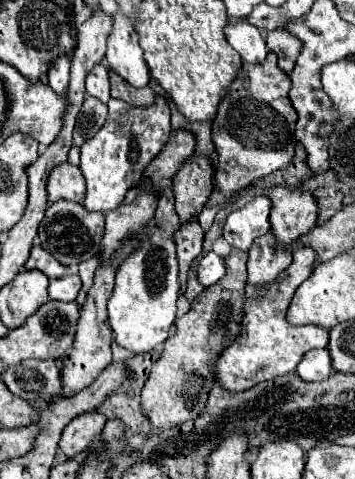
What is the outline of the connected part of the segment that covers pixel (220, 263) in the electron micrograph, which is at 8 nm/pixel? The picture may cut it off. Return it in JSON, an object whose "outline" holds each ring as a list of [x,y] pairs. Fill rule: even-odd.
{"outline":[[[207,253],[201,263],[199,263],[199,269],[197,269],[197,275],[199,275],[199,281],[205,285],[205,287],[211,287],[215,285],[217,281],[221,281],[227,273],[227,267],[225,267],[225,259],[219,257],[217,253]]]}

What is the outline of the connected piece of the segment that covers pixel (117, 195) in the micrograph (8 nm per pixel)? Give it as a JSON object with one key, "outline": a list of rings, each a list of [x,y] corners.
{"outline":[[[155,95],[155,103],[149,107],[127,105],[125,101],[111,99],[107,103],[109,115],[105,125],[81,145],[81,171],[87,181],[87,195],[83,205],[89,211],[111,211],[115,209],[125,193],[139,183],[143,169],[167,143],[171,129],[171,109],[163,95]]]}

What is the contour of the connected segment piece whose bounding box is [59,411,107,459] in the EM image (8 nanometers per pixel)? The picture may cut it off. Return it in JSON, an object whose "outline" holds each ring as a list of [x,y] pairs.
{"outline":[[[91,411],[91,413],[83,413],[79,417],[75,417],[65,429],[63,429],[63,435],[61,435],[61,441],[59,441],[59,447],[61,451],[71,459],[75,457],[77,453],[83,453],[91,447],[91,443],[99,437],[99,433],[103,431],[105,427],[105,417],[97,411]]]}

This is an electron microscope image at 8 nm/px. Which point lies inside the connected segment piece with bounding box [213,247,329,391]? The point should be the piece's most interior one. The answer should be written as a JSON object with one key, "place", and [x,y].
{"place":[268,346]}

